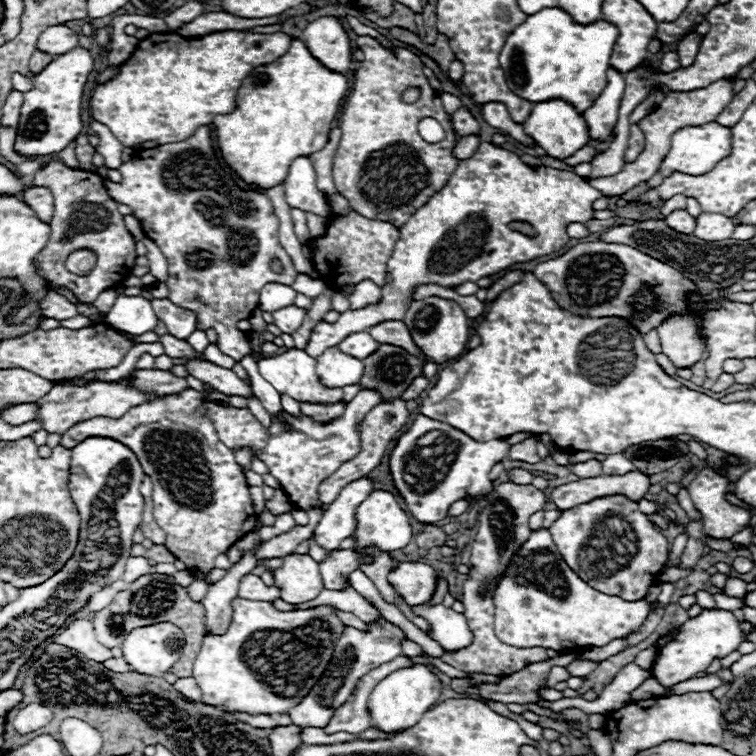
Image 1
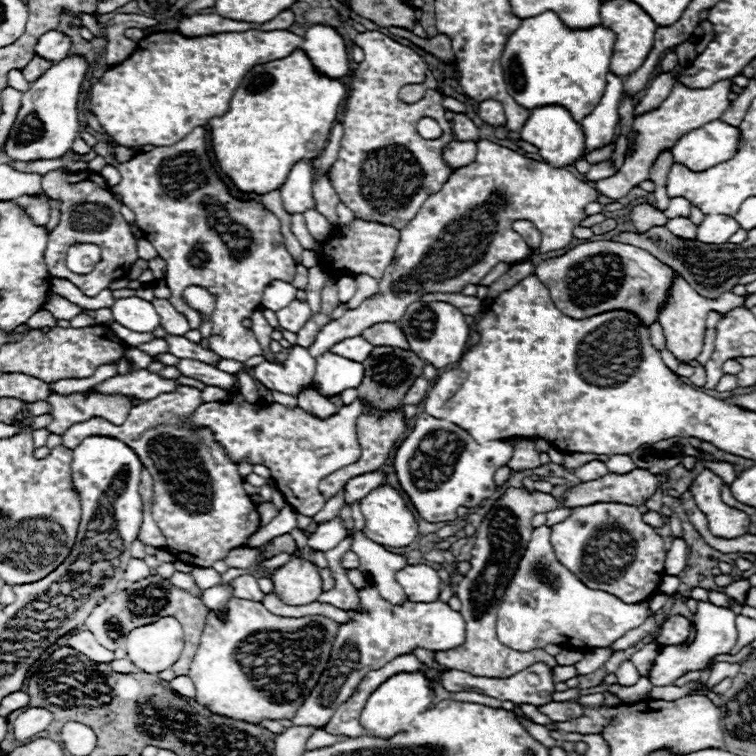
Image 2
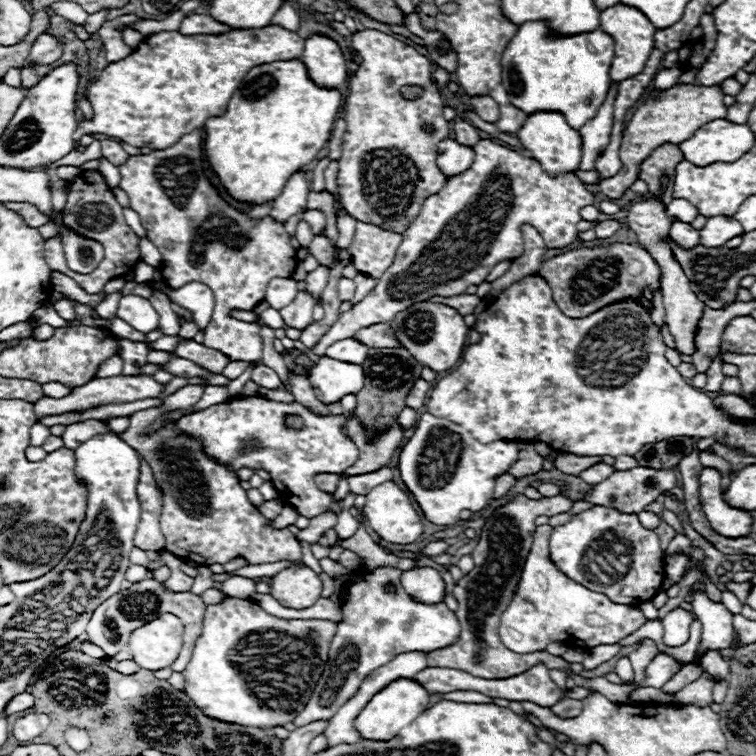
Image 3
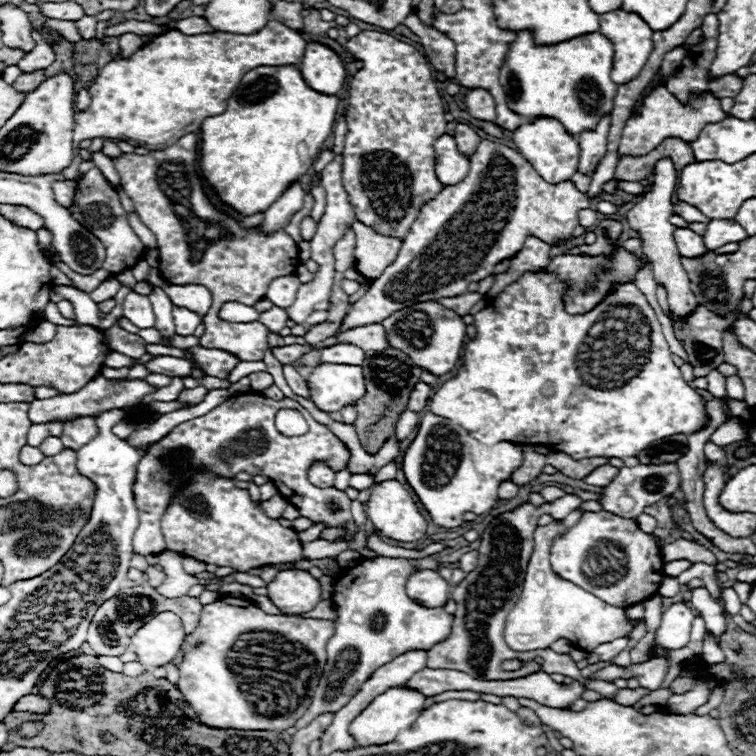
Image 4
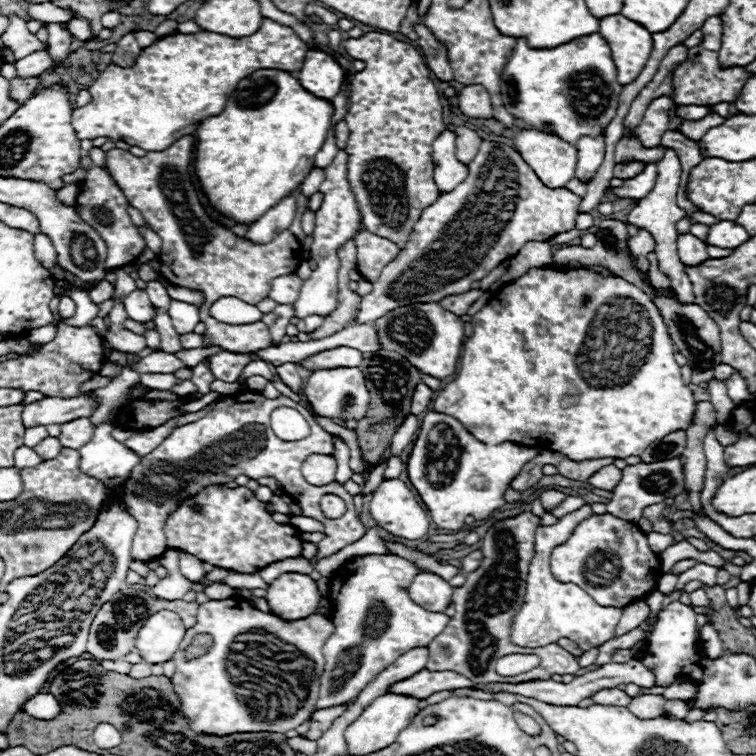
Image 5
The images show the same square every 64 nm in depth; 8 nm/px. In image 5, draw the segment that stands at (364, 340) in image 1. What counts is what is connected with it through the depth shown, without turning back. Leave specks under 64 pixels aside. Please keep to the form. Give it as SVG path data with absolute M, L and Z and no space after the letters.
M338 346L332 350L324 350L314 354L312 358L304 360L306 368L320 370L320 368L330 368L330 366L360 366L362 362L362 352L350 346Z

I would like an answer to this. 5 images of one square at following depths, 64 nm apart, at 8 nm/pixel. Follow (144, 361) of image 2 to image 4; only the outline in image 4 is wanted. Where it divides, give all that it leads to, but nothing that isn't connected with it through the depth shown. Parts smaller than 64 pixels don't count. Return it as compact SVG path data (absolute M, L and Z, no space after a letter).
M114 324L112 328L108 328L104 334L110 340L110 346L116 352L128 356L128 358L138 360L138 358L142 358L146 354L146 342L140 336L136 336L136 334L124 332L122 328L118 328L118 324Z

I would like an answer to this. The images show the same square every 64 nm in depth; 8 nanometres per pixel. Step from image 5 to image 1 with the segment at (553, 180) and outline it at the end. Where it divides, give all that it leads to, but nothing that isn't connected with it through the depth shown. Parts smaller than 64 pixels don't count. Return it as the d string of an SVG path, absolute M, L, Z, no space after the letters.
M560 98L534 104L532 114L524 122L524 130L538 142L540 148L544 148L548 152L548 156L552 156L556 160L572 156L576 150L584 148L590 138L584 116L580 112L576 112L576 108L572 104L568 104L566 100L560 100Z

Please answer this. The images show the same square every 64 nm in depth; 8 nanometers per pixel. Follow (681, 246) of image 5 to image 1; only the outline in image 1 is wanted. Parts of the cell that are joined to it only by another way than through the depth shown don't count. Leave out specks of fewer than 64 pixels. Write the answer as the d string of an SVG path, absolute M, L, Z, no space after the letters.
M674 210L672 214L668 214L664 218L664 222L674 230L682 230L684 234L692 234L692 230L696 226L696 220L686 210Z

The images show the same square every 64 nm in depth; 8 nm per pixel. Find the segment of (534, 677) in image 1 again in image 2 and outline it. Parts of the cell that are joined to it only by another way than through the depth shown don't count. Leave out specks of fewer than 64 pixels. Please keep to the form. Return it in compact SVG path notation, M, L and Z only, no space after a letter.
M536 662L532 666L528 666L526 670L510 676L510 678L482 678L482 676L472 676L472 674L466 674L466 672L460 672L460 670L450 670L450 672L436 672L436 670L428 670L426 676L428 678L434 678L434 676L440 676L440 682L442 686L448 690L448 692L462 692L462 690L472 690L472 692L478 692L478 694L484 694L484 696L492 696L496 700L510 700L514 704L534 704L534 706L542 706L542 704L548 704L552 702L552 692L554 692L554 682L552 682L552 674L550 674L550 666L542 664L542 662Z

